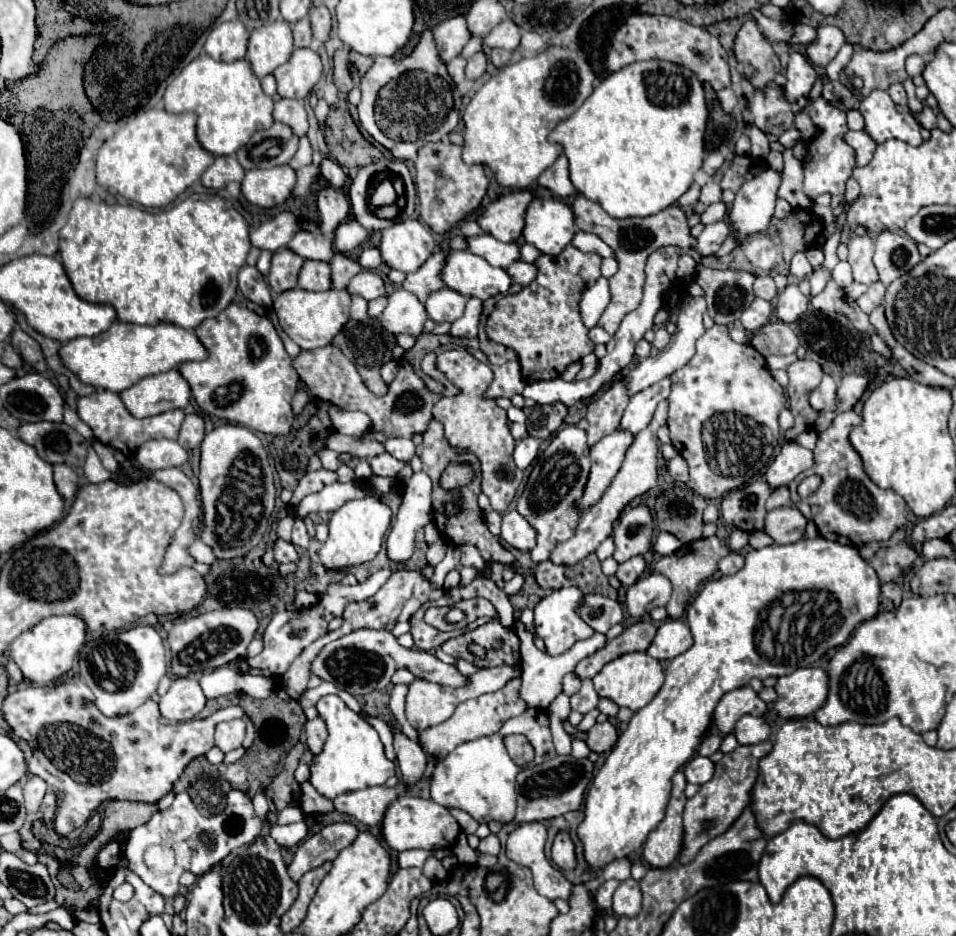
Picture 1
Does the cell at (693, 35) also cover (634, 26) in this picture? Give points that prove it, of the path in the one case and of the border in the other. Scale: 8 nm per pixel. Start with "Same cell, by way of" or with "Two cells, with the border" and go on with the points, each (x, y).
Same cell, by way of (663, 32)

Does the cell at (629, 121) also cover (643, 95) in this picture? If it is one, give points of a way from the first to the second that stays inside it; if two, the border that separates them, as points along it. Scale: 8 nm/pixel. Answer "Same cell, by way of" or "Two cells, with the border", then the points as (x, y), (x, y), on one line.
Same cell, by way of (639, 108)

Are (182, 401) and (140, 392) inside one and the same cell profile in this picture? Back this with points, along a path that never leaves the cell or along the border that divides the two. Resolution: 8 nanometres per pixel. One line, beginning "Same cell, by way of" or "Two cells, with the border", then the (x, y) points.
Same cell, by way of (147, 393)

